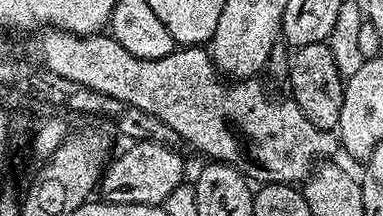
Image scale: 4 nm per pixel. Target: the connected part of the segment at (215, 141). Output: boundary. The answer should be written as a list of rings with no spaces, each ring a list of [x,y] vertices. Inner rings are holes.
[[[48,28],[39,33],[40,41],[37,42],[36,48],[40,51],[39,63],[43,67],[53,71],[54,74],[60,74],[63,78],[70,78],[71,81],[80,82],[82,86],[90,87],[91,90],[97,91],[98,94],[106,94],[111,98],[116,98],[119,102],[129,103],[130,106],[138,106],[141,110],[146,110],[149,114],[154,114],[155,118],[160,118],[162,122],[171,129],[176,130],[180,135],[181,141],[185,145],[187,143],[192,148],[197,148],[200,152],[208,155],[207,159],[212,162],[221,164],[233,164],[239,172],[243,172],[249,181],[259,182],[261,185],[266,184],[290,184],[299,185],[308,179],[308,173],[312,171],[314,162],[321,158],[332,158],[335,152],[338,152],[338,140],[332,132],[322,130],[318,126],[314,126],[314,122],[310,122],[310,118],[306,118],[306,114],[302,114],[302,110],[298,110],[298,106],[291,98],[284,100],[268,100],[268,88],[260,81],[260,78],[245,78],[243,80],[232,80],[225,82],[221,73],[217,72],[215,64],[209,49],[204,46],[180,46],[176,51],[166,54],[166,58],[154,58],[147,60],[146,58],[134,58],[134,54],[130,54],[130,50],[122,50],[122,46],[118,46],[118,42],[110,34],[97,34],[95,36],[75,36],[72,32],[64,32],[61,28]]]

